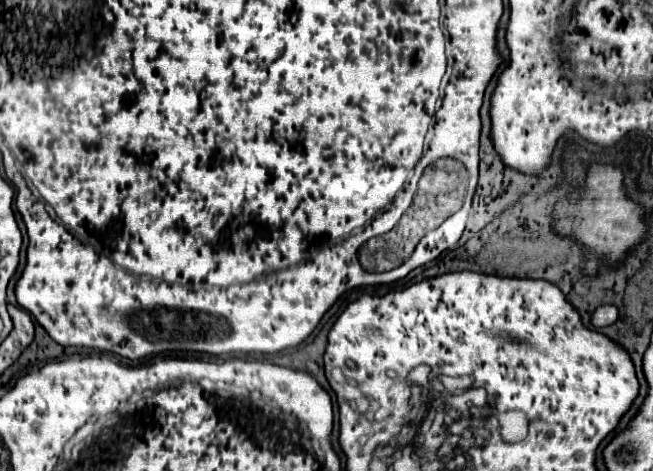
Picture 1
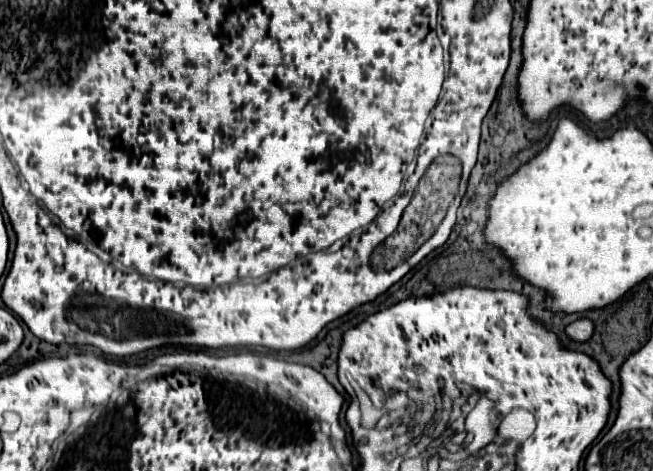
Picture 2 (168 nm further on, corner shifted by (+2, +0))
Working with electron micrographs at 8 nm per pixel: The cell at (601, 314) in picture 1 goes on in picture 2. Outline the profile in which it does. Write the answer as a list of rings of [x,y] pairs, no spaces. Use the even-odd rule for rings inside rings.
[[[578,319],[578,321],[574,321],[574,323],[570,323],[566,327],[566,335],[572,341],[580,341],[580,343],[588,341],[590,335],[592,335],[592,331],[594,331],[594,325],[592,325],[590,319]]]

